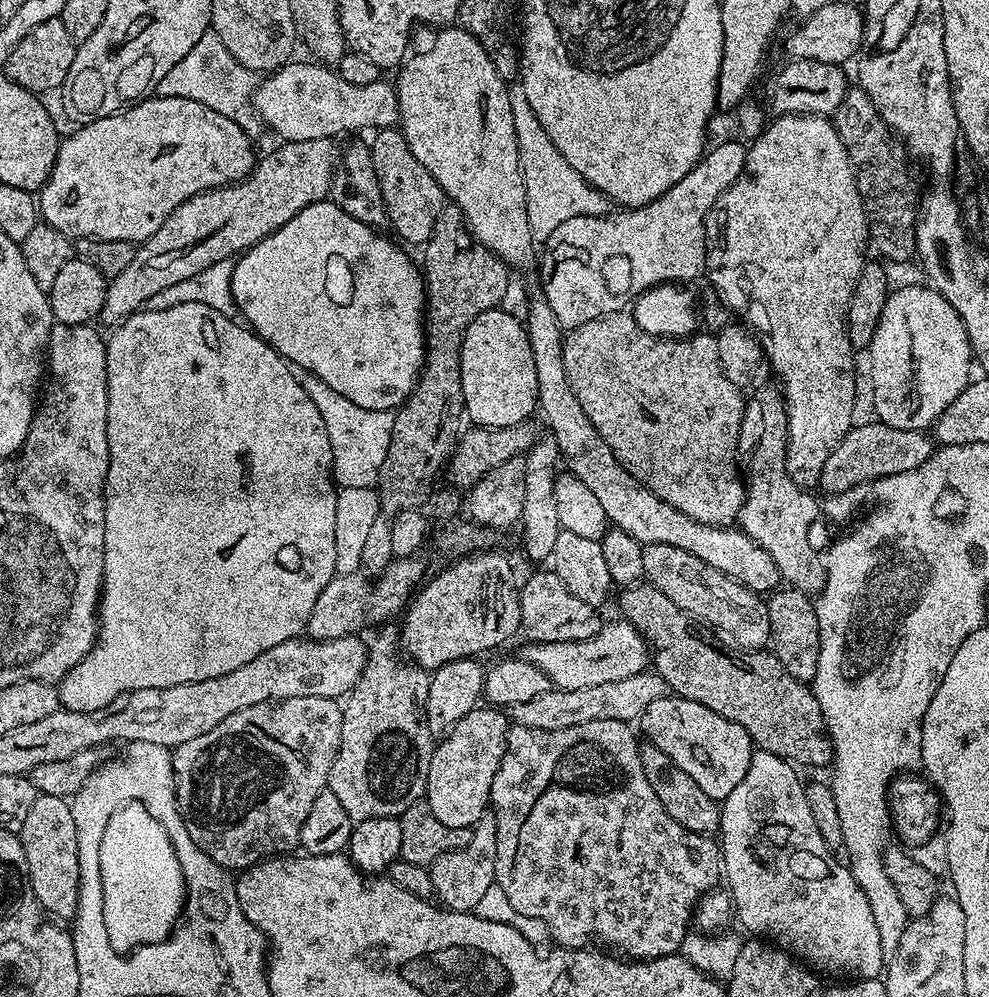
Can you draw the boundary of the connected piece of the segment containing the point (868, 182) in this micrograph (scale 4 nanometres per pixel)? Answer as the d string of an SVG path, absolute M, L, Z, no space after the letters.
M859 86L849 87L830 119L838 130L838 138L842 138L842 146L846 146L846 154L856 175L858 194L868 219L871 247L876 247L885 256L885 261L913 259L916 256L918 191L912 181L912 172L908 169L909 157L905 149L878 114L874 102L870 102Z

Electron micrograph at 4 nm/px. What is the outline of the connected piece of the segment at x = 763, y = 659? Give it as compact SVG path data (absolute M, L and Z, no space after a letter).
M641 582L619 593L619 615L634 625L647 640L650 664L675 695L690 702L702 702L714 714L738 722L759 751L778 754L793 765L831 765L832 741L824 726L818 698L805 681L790 678L786 666L768 650L740 650L736 660L728 652L715 648L708 640L688 632L694 627L684 612L662 590Z

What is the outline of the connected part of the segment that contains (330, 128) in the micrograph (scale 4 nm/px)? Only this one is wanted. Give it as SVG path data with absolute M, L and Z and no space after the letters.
M289 62L278 71L267 73L255 85L251 97L256 115L281 136L281 141L340 138L343 132L354 132L358 128L379 130L401 123L400 98L397 89L387 84L387 79L370 82L370 86L354 86L343 80L339 71L322 63L296 63Z

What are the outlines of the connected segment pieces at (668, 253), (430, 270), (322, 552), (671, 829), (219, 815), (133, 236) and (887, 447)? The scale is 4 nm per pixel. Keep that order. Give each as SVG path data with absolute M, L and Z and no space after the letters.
M739 139L724 140L707 149L700 160L666 194L641 208L609 210L603 216L583 216L562 222L546 238L548 249L540 272L544 275L542 291L554 318L558 318L561 329L571 330L605 315L604 299L607 296L639 294L665 282L688 282L705 271L704 266L704 219L714 202L736 181L744 169L745 145Z
M445 203L444 209L436 219L436 228L428 240L422 263L422 279L426 285L426 311L424 314L424 364L420 368L420 377L407 400L395 409L394 426L390 434L390 450L386 450L386 462L378 474L375 487L380 498L380 510L385 517L397 516L402 510L420 508L428 495L431 497L432 483L436 475L441 475L448 458L456 446L461 431L460 419L465 419L464 395L462 394L462 338L464 332L486 310L497 307L506 293L510 277L509 265L499 260L488 248L478 243L466 227L464 213L457 204Z
M186 302L170 306L169 309L133 312L121 320L118 330L106 340L108 353L106 366L108 367L108 410L110 413L110 427L108 429L108 478L104 485L104 582L98 601L98 635L92 653L74 670L70 670L58 681L60 703L71 712L86 712L100 714L111 709L125 694L151 688L165 688L166 686L182 686L190 682L206 682L206 678L222 678L222 674L230 674L230 670L238 670L238 666L246 666L246 662L256 657L262 650L270 650L270 646L278 646L278 642L295 640L307 629L310 610L314 610L314 602L318 602L318 594L326 590L326 586L337 575L336 551L334 550L334 510L336 509L337 485L332 478L332 451L330 438L326 430L326 422L322 422L322 414L318 414L318 406L310 402L310 394L306 394L303 383L296 380L297 373L267 340L261 340L251 328L237 321L231 316L219 315L210 306L202 302Z
M623 720L586 722L578 726L570 726L566 730L538 730L517 723L509 727L504 757L498 766L498 774L494 774L490 801L498 830L495 884L506 893L506 898L510 898L518 914L530 914L530 918L542 918L542 922L546 922L548 927L549 937L553 941L556 939L555 943L561 948L583 948L591 945L592 936L597 936L602 943L609 944L612 948L620 947L625 957L653 960L659 956L675 956L679 953L693 923L697 904L704 895L719 885L716 883L721 883L722 857L719 843L712 836L703 836L686 830L686 826L678 826L678 822L674 822L674 818L670 818L670 814L662 810L662 802L658 802L658 794L654 794L646 774L642 774L641 741L634 728L632 733L632 728L631 723Z
M303 696L273 700L258 706L246 706L230 718L222 718L214 730L182 742L172 752L176 779L176 804L186 820L190 838L218 866L243 870L259 860L297 851L302 822L314 806L314 798L328 787L328 775L334 766L342 734L343 707L336 700Z
M157 94L149 95L147 98L127 107L122 112L115 112L106 118L98 118L89 124L81 124L69 136L65 135L60 141L60 153L56 155L56 161L52 167L52 174L45 182L43 188L38 193L38 203L40 205L40 215L43 223L48 224L66 234L69 238L84 236L93 240L131 240L133 242L143 242L148 240L194 194L199 192L208 192L212 188L222 188L225 184L235 184L238 180L247 178L252 169L255 168L258 159L258 152L252 149L253 137L244 131L242 126L236 121L232 121L225 114L220 114L217 110L210 109L202 102L184 97L159 96Z
M879 422L871 423L857 423L844 435L842 442L838 442L834 454L830 454L830 458L826 458L826 464L822 466L819 491L832 496L851 488L868 486L892 474L914 470L932 456L934 440L927 431L894 430Z

